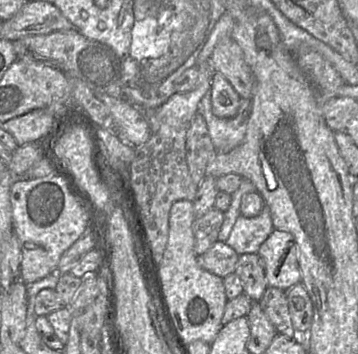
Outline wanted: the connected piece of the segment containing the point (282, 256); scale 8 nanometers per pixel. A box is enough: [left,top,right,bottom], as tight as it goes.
[258,229,302,290]

